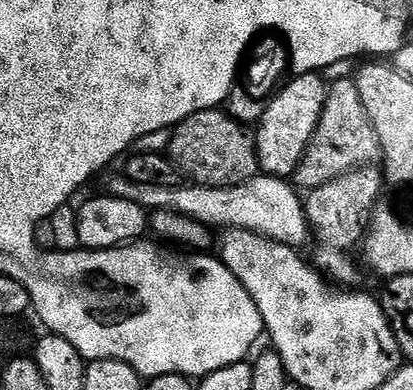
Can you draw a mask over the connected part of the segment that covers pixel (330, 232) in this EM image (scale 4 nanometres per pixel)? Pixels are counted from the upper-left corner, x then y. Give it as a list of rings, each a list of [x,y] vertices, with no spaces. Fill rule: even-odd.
[[[376,167],[351,169],[346,175],[338,179],[330,179],[330,183],[322,183],[322,187],[311,190],[304,201],[304,213],[308,217],[311,226],[310,233],[314,238],[311,246],[313,266],[329,282],[340,287],[356,287],[360,281],[360,269],[362,265],[350,254],[361,248],[366,232],[366,226],[372,212],[381,204],[380,192],[386,189],[383,172]],[[316,241],[316,246],[315,245]]]

